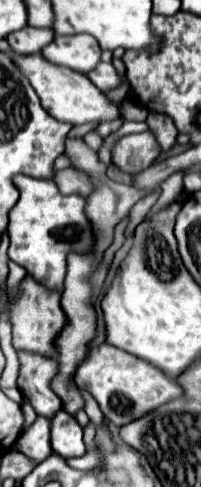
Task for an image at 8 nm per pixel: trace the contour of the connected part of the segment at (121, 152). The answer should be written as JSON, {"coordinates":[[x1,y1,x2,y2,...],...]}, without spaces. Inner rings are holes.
{"coordinates":[[153,132,129,134,119,138,111,148,111,164,115,164,125,174,139,174,149,168,153,160,159,156,159,144]]}

